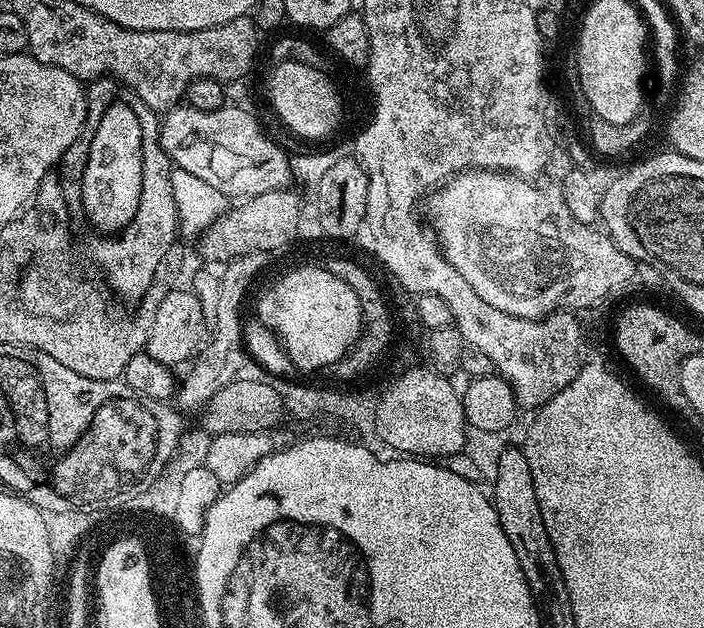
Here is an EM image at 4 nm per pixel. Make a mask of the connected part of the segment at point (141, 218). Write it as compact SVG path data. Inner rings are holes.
M136 100L134 104L138 114L138 126L142 126L142 198L138 202L138 214L119 233L120 244L116 244L116 256L108 256L108 268L112 274L106 278L113 293L136 300L151 284L157 283L156 271L166 258L166 250L178 240L178 221L170 157L160 145L161 117L146 102Z

